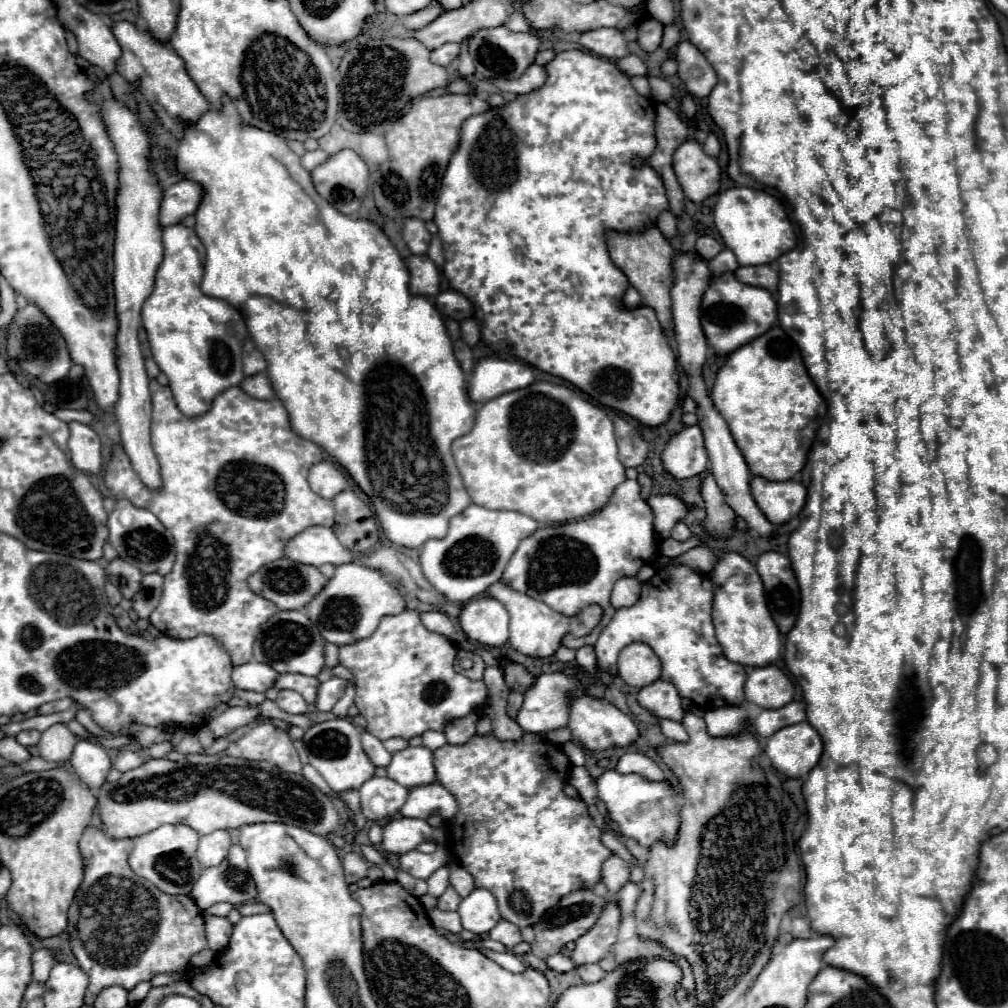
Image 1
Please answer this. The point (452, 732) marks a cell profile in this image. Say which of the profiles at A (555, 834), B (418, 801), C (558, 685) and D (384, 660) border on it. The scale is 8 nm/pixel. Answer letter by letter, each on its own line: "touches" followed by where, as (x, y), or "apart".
A: touches (462, 744)
B: apart
C: apart
D: touches (460, 717)

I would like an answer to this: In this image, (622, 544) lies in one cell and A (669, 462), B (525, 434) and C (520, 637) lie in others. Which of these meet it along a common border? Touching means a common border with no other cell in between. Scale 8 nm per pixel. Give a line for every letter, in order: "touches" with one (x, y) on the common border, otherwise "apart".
A: apart
B: touches (586, 516)
C: touches (558, 611)

